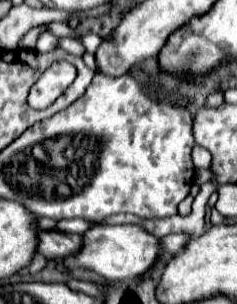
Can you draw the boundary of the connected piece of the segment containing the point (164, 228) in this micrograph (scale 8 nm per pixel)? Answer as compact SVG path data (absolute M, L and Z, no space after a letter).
M215 183L202 185L197 197L194 198L193 209L189 215L173 215L173 217L161 219L161 221L143 221L143 219L133 217L133 215L115 215L103 223L111 223L111 225L137 223L139 227L145 227L147 231L151 231L157 237L165 237L169 233L187 233L189 237L197 237L197 235L205 233L206 205L213 191L217 191Z

